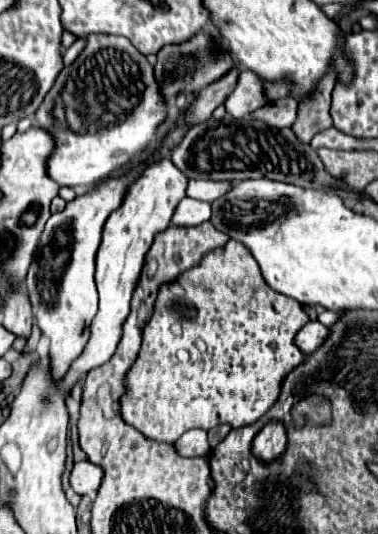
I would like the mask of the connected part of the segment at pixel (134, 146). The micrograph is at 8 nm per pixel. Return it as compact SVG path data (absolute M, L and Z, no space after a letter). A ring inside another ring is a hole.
M87 37L87 49L83 49L71 65L63 67L41 107L35 111L35 127L45 129L55 141L51 157L47 159L47 175L59 187L81 189L79 193L83 193L83 189L89 189L93 183L137 159L151 137L155 137L155 129L165 121L167 111L169 107L159 93L149 61L131 45L131 41L127 41L127 37Z

